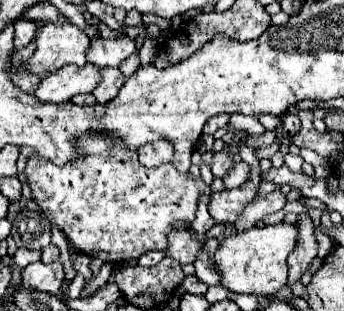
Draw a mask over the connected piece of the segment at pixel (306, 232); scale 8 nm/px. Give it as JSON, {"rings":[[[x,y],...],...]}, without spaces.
{"rings":[[[308,213],[298,215],[298,225],[300,229],[300,245],[296,245],[292,257],[288,257],[288,265],[290,265],[290,277],[294,277],[294,281],[304,275],[312,263],[312,259],[318,253],[318,245],[314,239],[314,223],[310,219]]]}

